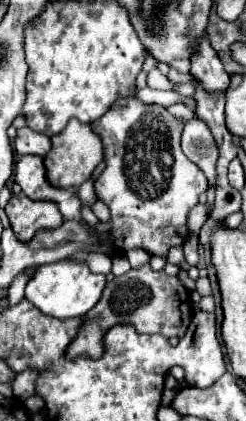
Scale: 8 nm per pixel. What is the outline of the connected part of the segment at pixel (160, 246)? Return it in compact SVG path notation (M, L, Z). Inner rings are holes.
M136 93L118 99L100 121L92 125L96 135L104 143L104 161L106 167L100 173L94 189L100 201L104 201L110 207L112 221L104 225L96 225L98 237L88 233L88 227L78 225L76 221L64 221L62 227L54 231L40 231L28 245L32 249L42 249L42 247L54 247L66 241L78 241L78 243L108 243L110 247L118 251L126 251L132 247L144 249L150 255L166 255L170 247L182 245L188 237L186 229L186 219L188 213L194 205L198 205L198 197L208 189L206 177L198 165L194 165L180 149L180 135L184 129L184 121L168 113L168 109L158 107L158 105L146 105L140 99L136 99Z

